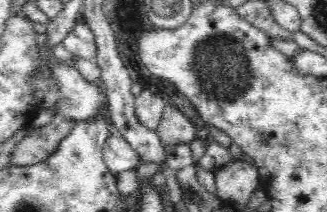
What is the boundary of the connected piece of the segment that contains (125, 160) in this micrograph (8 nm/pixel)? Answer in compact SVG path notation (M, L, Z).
M118 133L111 134L103 146L103 159L110 172L115 175L136 168L138 156L139 154Z

